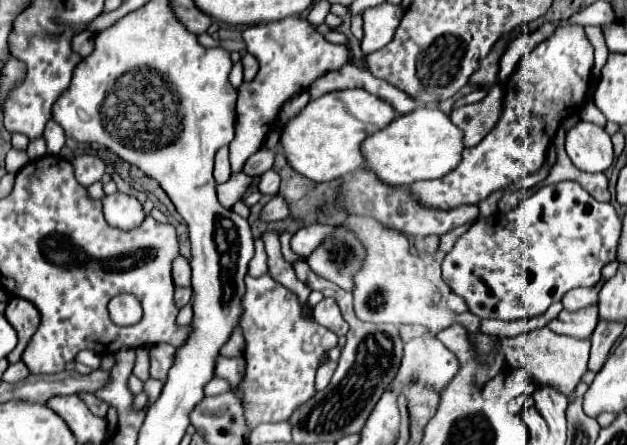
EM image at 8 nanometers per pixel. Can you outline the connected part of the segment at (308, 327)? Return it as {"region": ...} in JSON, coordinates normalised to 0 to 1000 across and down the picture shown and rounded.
{"region":[[[429,613],[404,627],[394,622],[394,654],[388,667],[391,703],[384,739],[391,753],[391,847],[378,865],[391,883],[388,919],[404,964],[423,946],[455,946],[474,910],[483,910],[502,883],[502,838],[515,798],[537,775],[537,753],[502,721],[496,690],[483,690],[470,658],[445,640]]]}

